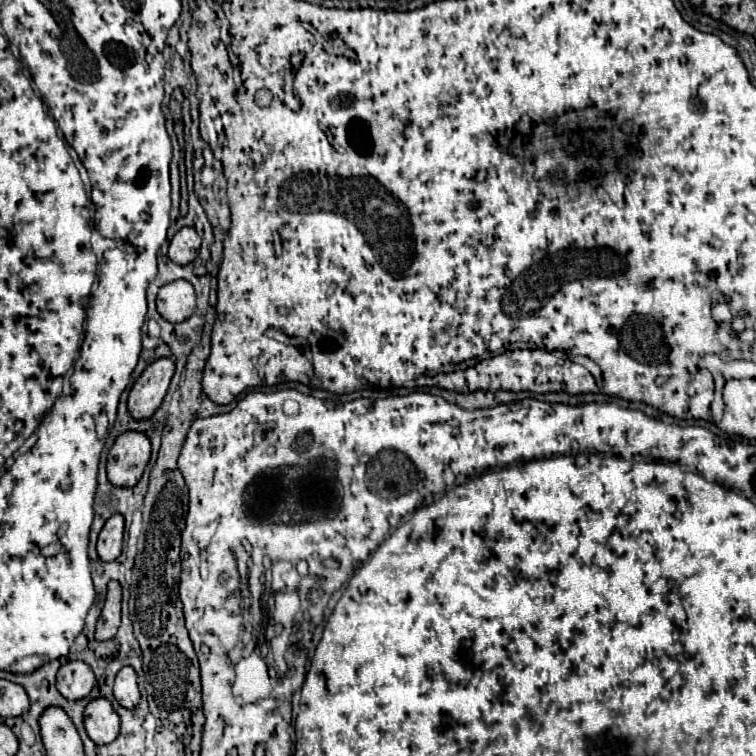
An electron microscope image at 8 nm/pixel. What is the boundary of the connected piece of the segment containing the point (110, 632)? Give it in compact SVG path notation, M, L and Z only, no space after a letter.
M110 580L106 604L104 604L98 624L96 624L96 640L108 640L118 632L120 602L122 602L122 586L118 580Z

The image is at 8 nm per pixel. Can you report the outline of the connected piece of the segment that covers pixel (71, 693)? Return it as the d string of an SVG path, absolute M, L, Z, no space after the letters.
M80 660L64 664L56 676L58 692L68 700L86 698L90 690L94 688L94 684L96 684L96 678L94 678L92 668Z

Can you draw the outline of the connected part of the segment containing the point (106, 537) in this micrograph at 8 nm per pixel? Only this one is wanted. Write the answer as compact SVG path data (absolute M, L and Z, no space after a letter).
M114 514L98 536L98 556L104 562L114 562L122 554L124 544L124 516Z

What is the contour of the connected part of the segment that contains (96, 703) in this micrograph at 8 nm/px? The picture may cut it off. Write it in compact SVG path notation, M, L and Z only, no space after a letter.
M96 698L84 710L84 726L96 744L108 744L120 734L120 716L106 698Z

